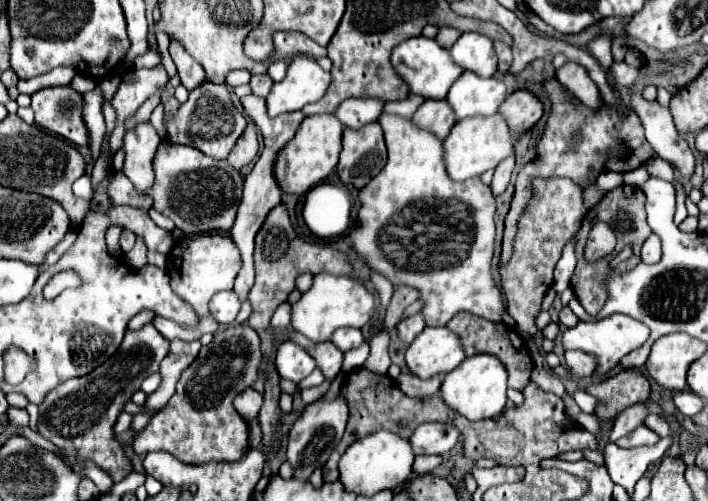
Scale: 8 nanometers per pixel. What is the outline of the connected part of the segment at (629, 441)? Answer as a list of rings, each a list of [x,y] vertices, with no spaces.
[[[641,425],[641,427],[637,427],[631,435],[619,439],[617,445],[619,445],[619,447],[641,447],[641,445],[653,445],[653,443],[657,443],[657,441],[659,441],[659,437],[655,435],[655,431],[651,431],[649,427]]]

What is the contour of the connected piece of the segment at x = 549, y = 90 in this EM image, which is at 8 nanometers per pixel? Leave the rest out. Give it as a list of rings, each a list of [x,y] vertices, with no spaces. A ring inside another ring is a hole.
[[[555,79],[545,83],[545,93],[553,105],[551,117],[545,127],[545,133],[549,133],[549,147],[547,147],[547,141],[543,141],[543,145],[537,147],[537,157],[519,171],[515,195],[511,201],[511,211],[507,213],[507,221],[505,221],[501,263],[505,263],[511,257],[511,245],[513,245],[513,237],[517,231],[517,219],[523,213],[531,197],[529,195],[531,177],[569,177],[575,183],[583,183],[583,177],[589,169],[597,171],[597,175],[601,171],[625,173],[625,171],[641,167],[647,159],[653,157],[653,149],[649,147],[643,135],[643,127],[637,115],[627,115],[627,119],[619,119],[617,111],[605,103],[601,103],[597,111],[591,111],[579,101],[577,103],[569,101],[569,97],[563,93],[561,85]]]

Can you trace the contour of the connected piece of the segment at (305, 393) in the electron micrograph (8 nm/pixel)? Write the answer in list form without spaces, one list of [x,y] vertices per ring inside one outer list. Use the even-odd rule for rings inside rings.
[[[325,381],[325,385],[319,385],[319,387],[313,387],[313,389],[301,389],[299,397],[301,397],[301,403],[307,405],[307,403],[313,403],[315,399],[319,399],[327,389],[329,389],[331,381]]]

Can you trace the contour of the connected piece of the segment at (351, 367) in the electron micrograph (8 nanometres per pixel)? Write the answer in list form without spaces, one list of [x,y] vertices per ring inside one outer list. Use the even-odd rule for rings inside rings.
[[[365,341],[361,347],[353,349],[353,351],[347,351],[345,353],[345,361],[343,361],[343,371],[349,373],[349,371],[355,371],[357,367],[361,367],[365,363],[365,359],[369,357],[369,343]]]

